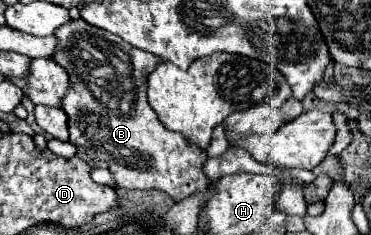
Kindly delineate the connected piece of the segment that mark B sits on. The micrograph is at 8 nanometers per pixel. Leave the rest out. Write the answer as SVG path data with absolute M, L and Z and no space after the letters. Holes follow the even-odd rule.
M71 20L55 30L57 38L57 50L51 56L65 72L69 74L69 90L61 98L61 108L67 114L69 122L69 142L75 146L83 146L89 150L95 150L95 156L107 162L111 174L115 176L117 188L141 188L141 190L163 190L169 194L175 202L181 202L193 194L205 192L209 188L209 180L203 172L203 164L207 160L207 152L199 148L197 144L191 144L185 136L169 132L159 120L153 108L147 102L147 76L157 68L161 62L157 56L143 52L139 48L133 48L125 44L121 38L117 38L111 32L105 32L101 28L95 28L87 24L85 20ZM77 36L103 36L105 40L119 46L123 52L129 54L131 66L133 66L133 102L129 106L121 104L103 104L93 96L93 92L87 88L87 84L75 74L75 62L69 58L69 48L77 44Z

